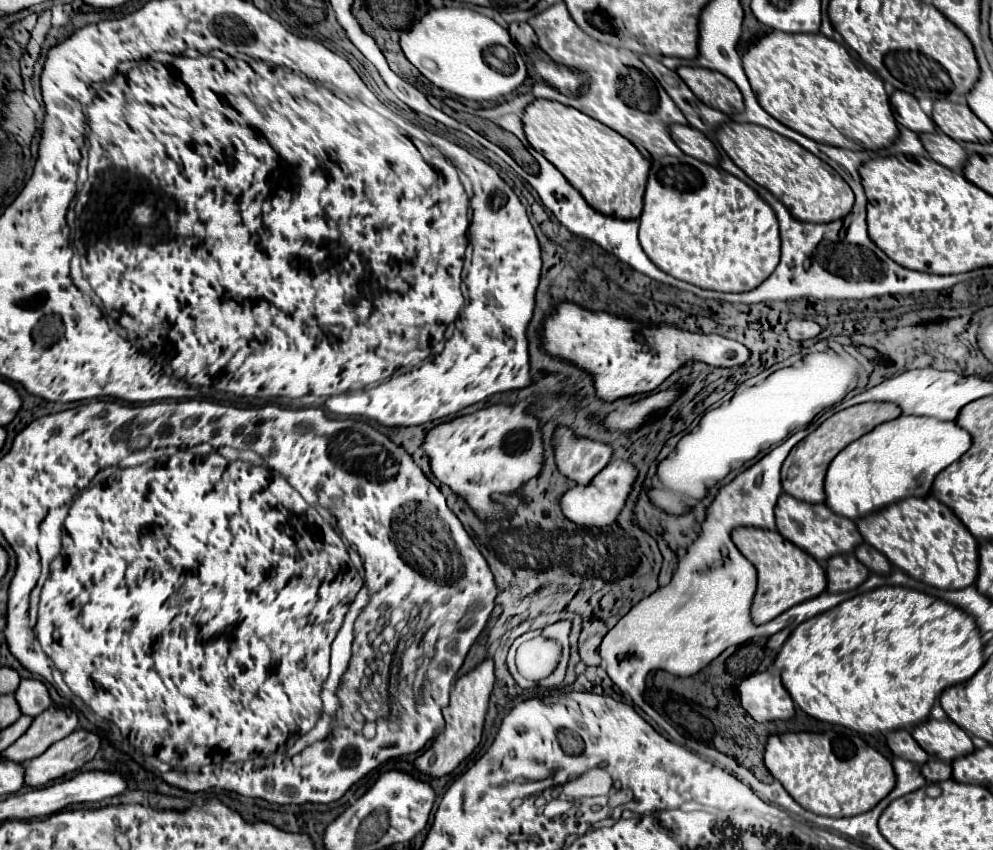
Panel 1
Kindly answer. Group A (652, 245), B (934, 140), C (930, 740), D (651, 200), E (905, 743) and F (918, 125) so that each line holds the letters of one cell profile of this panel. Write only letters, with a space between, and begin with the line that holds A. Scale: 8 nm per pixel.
A D
B
C
E
F

